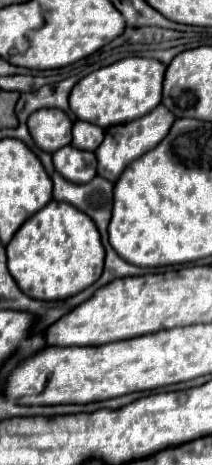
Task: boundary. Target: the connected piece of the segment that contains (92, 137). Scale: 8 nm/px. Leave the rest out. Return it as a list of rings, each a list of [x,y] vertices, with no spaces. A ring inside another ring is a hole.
[[[76,121],[72,127],[72,145],[82,151],[94,151],[104,139],[104,129],[86,121]]]

